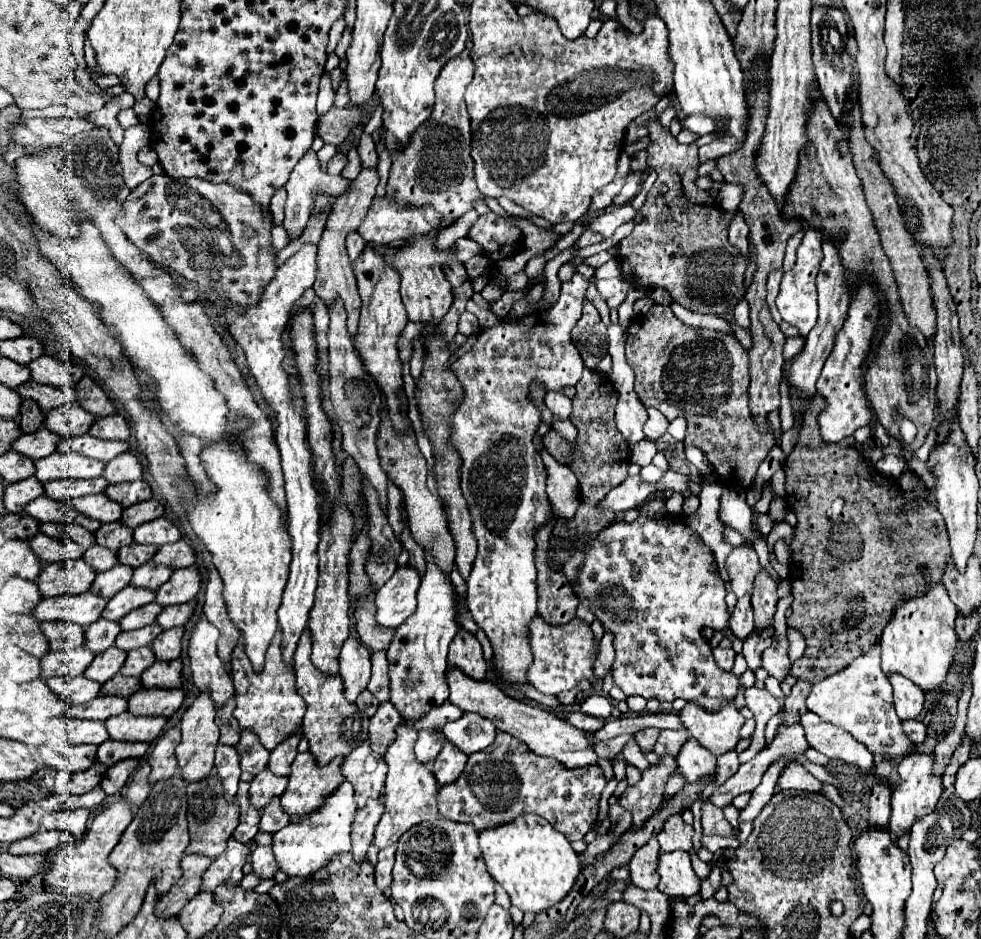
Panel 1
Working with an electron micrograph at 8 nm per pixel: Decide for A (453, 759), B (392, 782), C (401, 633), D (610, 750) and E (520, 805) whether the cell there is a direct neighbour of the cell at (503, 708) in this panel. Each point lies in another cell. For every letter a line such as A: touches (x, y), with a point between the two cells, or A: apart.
A: apart
B: touches (454, 705)
C: touches (446, 683)
D: touches (594, 749)
E: touches (544, 755)

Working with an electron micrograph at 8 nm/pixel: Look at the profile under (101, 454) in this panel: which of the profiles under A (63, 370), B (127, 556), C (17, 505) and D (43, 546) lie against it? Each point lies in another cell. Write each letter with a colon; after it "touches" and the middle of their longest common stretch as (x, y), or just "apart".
A: apart
B: apart
C: apart
D: apart

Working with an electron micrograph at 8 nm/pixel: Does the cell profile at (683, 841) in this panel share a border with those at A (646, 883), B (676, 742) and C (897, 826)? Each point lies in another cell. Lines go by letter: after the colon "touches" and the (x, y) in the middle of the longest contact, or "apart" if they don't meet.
A: touches (658, 843)
B: apart
C: apart

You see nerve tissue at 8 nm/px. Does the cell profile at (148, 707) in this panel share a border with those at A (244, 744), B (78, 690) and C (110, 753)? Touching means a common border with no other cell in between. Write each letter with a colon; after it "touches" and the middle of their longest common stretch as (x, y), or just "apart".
A: apart
B: apart
C: apart

